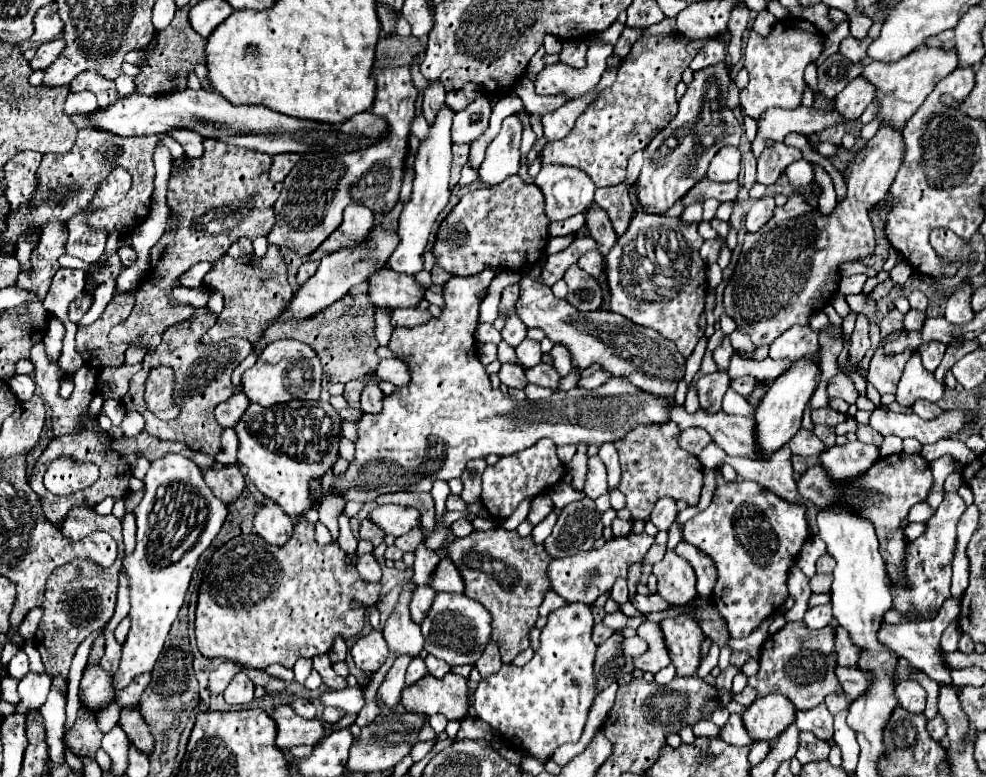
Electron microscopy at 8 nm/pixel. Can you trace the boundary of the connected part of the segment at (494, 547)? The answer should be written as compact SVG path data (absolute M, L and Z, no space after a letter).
M502 527L472 531L468 537L454 539L446 545L446 555L462 575L464 593L490 611L492 639L500 647L502 663L512 663L520 651L530 647L528 631L534 627L538 607L550 589L546 565L552 557L546 555L542 545L534 545L532 537L520 537L516 531L506 531Z

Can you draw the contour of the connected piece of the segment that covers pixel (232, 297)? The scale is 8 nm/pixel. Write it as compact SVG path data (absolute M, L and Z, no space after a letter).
M270 245L262 259L254 255L244 255L238 259L222 255L218 261L214 261L214 267L206 273L202 285L224 295L224 311L216 325L206 331L204 343L216 343L228 337L242 337L250 343L256 343L268 327L266 321L278 317L278 311L282 313L292 297L292 287L286 281L286 263L278 245Z

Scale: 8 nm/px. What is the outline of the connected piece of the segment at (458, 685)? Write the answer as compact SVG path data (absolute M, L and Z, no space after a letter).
M446 673L442 679L424 675L418 685L402 689L402 705L406 711L434 715L440 713L446 719L462 719L468 715L468 681L460 675Z

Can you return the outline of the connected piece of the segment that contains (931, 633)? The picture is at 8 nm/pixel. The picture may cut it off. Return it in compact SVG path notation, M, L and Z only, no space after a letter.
M950 599L934 619L928 619L922 623L902 621L898 625L882 623L878 629L878 641L890 651L894 651L898 657L904 657L912 667L924 671L936 683L950 683L950 671L942 665L942 659L940 659L940 635L950 623L958 621L958 613L960 613L960 599Z

